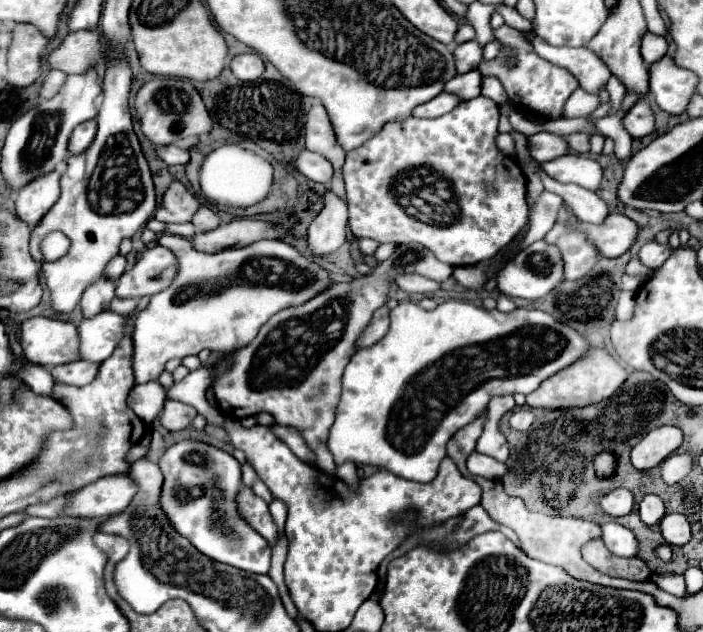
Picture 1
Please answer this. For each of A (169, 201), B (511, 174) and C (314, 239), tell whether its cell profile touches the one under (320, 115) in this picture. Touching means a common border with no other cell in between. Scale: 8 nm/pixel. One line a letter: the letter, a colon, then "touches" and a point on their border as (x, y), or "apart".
A: apart
B: touches (343, 177)
C: touches (335, 193)

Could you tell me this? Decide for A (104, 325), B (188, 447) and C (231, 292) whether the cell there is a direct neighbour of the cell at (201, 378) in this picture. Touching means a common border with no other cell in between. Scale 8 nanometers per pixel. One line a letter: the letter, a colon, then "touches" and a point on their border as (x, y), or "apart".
A: apart
B: apart
C: touches (220, 351)

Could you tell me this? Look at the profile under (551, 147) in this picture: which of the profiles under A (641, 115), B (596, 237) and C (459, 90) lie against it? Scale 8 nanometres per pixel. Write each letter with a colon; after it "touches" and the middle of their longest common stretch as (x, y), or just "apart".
A: apart
B: apart
C: apart

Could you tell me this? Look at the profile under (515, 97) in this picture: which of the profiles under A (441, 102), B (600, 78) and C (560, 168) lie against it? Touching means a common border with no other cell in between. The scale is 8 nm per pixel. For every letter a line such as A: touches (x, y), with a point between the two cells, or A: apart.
A: apart
B: touches (555, 64)
C: apart

